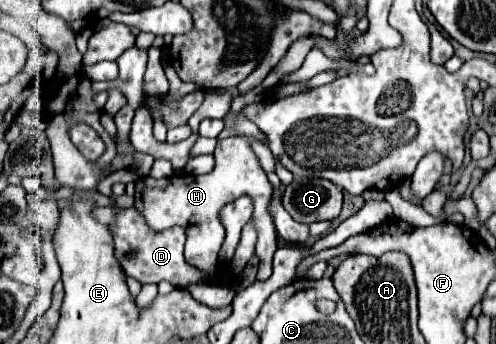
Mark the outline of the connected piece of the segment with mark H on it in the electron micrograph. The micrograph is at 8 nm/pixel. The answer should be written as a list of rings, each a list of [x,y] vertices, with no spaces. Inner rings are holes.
[[[248,137],[220,139],[214,153],[216,153],[216,167],[208,175],[180,173],[180,175],[172,175],[168,179],[154,179],[154,177],[138,179],[136,193],[134,193],[134,199],[136,199],[134,207],[144,215],[146,223],[154,231],[162,231],[172,225],[184,227],[186,235],[188,235],[188,243],[184,249],[186,261],[202,271],[214,271],[214,267],[218,267],[218,251],[225,238],[225,228],[218,219],[220,209],[226,203],[236,201],[242,195],[252,197],[252,201],[254,201],[252,223],[258,231],[256,255],[260,257],[260,269],[258,269],[256,279],[266,281],[272,275],[272,257],[278,249],[274,221],[268,213],[268,205],[272,199],[272,185],[270,185],[266,173],[260,169],[260,163],[248,143]]]

